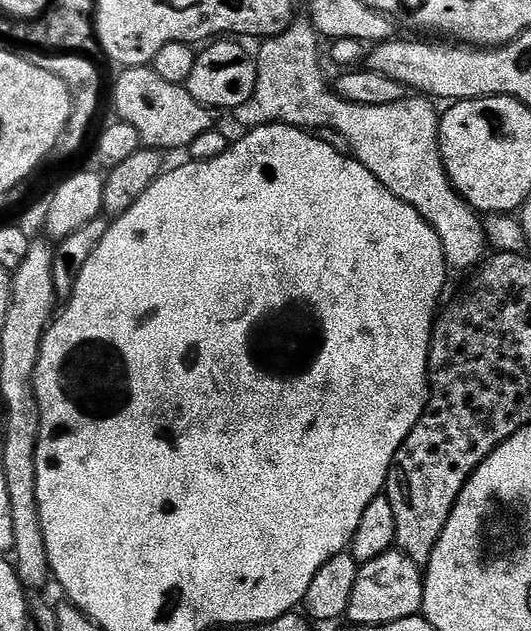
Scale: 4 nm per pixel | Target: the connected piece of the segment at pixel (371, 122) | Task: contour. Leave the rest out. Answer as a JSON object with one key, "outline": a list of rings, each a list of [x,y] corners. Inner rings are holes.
{"outline":[[[296,20],[284,34],[268,38],[257,53],[257,88],[245,104],[233,111],[233,118],[247,130],[256,130],[259,126],[298,126],[308,132],[336,130],[347,141],[346,149],[354,158],[393,196],[400,198],[405,204],[413,207],[424,221],[435,230],[443,255],[447,257],[447,265],[452,271],[476,269],[488,257],[487,228],[484,219],[472,210],[447,179],[447,169],[443,167],[443,157],[439,151],[439,119],[440,111],[435,111],[436,103],[422,96],[406,96],[393,104],[366,106],[365,104],[349,104],[327,83],[323,70],[319,67],[319,45],[321,39],[311,27],[310,21]]]}

